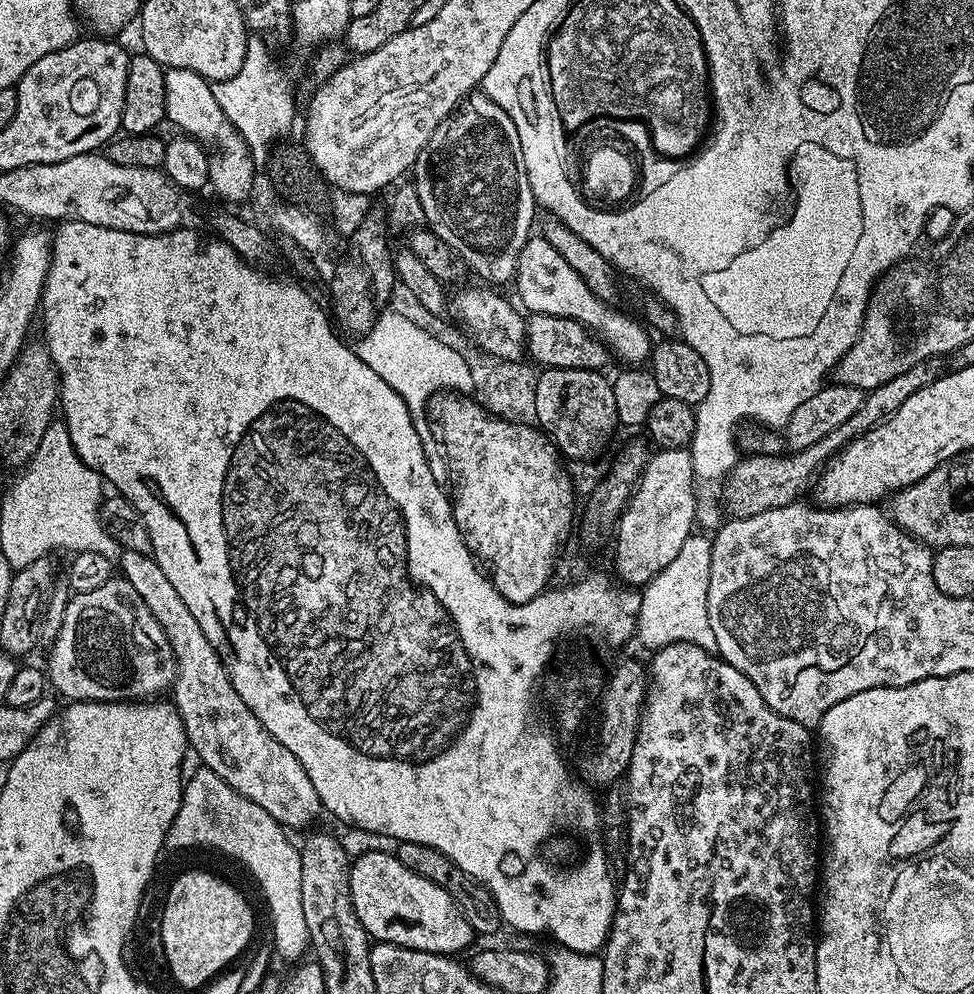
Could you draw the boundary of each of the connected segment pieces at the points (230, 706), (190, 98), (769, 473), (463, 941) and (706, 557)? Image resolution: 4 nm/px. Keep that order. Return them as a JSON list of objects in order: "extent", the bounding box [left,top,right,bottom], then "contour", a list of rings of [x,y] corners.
[{"extent":[118,550,322,829],"contour":[[[124,550],[120,553],[118,568],[124,571],[122,579],[130,582],[130,586],[138,590],[142,602],[150,606],[150,614],[158,618],[158,626],[166,630],[176,659],[174,703],[184,723],[191,751],[200,755],[199,763],[214,770],[214,774],[235,792],[262,806],[262,810],[285,829],[311,829],[315,825],[312,823],[322,816],[322,805],[314,782],[310,782],[310,774],[306,774],[302,762],[254,718],[250,706],[238,698],[238,690],[234,690],[232,678],[224,669],[224,661],[210,638],[202,634],[202,626],[198,626],[186,602],[182,602],[178,590],[174,590],[166,574],[162,574],[162,566],[158,566],[152,555]]]},{"extent":[165,68,254,200],"contour":[[[170,68],[165,71],[166,78],[166,120],[170,125],[177,124],[181,133],[187,134],[205,145],[220,148],[217,156],[211,157],[210,184],[216,187],[216,192],[224,200],[244,200],[252,192],[252,172],[254,165],[252,156],[238,130],[222,114],[222,106],[212,93],[212,84],[203,80],[194,70],[178,70]]]},{"extent":[723,356,944,518],"contour":[[[931,356],[928,360],[910,366],[910,370],[898,374],[898,378],[882,382],[882,386],[865,395],[862,406],[858,406],[858,411],[848,421],[842,422],[838,430],[830,430],[826,438],[818,438],[818,442],[813,442],[806,450],[789,451],[779,456],[748,454],[740,458],[727,474],[726,483],[723,485],[724,496],[728,499],[727,515],[732,518],[750,518],[754,514],[762,514],[762,510],[778,510],[778,506],[797,503],[803,497],[800,495],[815,485],[816,477],[833,456],[837,456],[845,446],[854,442],[854,438],[866,434],[871,428],[890,418],[890,414],[894,414],[898,406],[902,406],[902,402],[910,398],[910,394],[918,394],[922,386],[944,375],[944,362],[941,357]]]},{"extent":[350,854,472,956],"contour":[[[362,854],[351,861],[350,867],[352,905],[373,941],[443,956],[460,954],[456,952],[471,946],[472,927],[460,913],[452,895],[442,886],[422,878],[422,874],[406,870],[396,855]]]},{"extent":[635,534,716,652],"contour":[[[693,534],[686,538],[674,562],[666,566],[640,592],[640,612],[636,616],[635,639],[647,650],[670,646],[674,642],[690,642],[707,652],[716,652],[716,639],[710,630],[706,598],[710,590],[711,539]]]}]

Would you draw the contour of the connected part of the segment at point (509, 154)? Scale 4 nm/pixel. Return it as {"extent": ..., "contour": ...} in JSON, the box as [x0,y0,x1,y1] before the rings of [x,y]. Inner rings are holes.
{"extent":[414,90,538,286],"contour":[[[483,90],[467,96],[453,112],[430,134],[430,142],[418,154],[414,169],[414,183],[418,198],[422,198],[422,210],[427,227],[431,228],[446,246],[462,257],[465,265],[481,276],[481,281],[492,286],[501,286],[513,279],[518,266],[520,251],[533,235],[532,219],[538,213],[538,205],[528,181],[528,171],[522,158],[522,142],[518,142],[518,130]]]}

